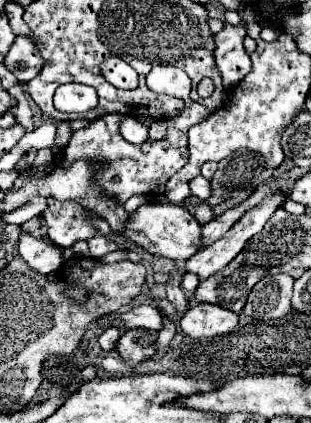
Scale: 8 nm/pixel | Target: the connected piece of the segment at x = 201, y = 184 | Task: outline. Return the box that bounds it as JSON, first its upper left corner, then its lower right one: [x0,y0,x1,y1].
[189,175,209,199]

